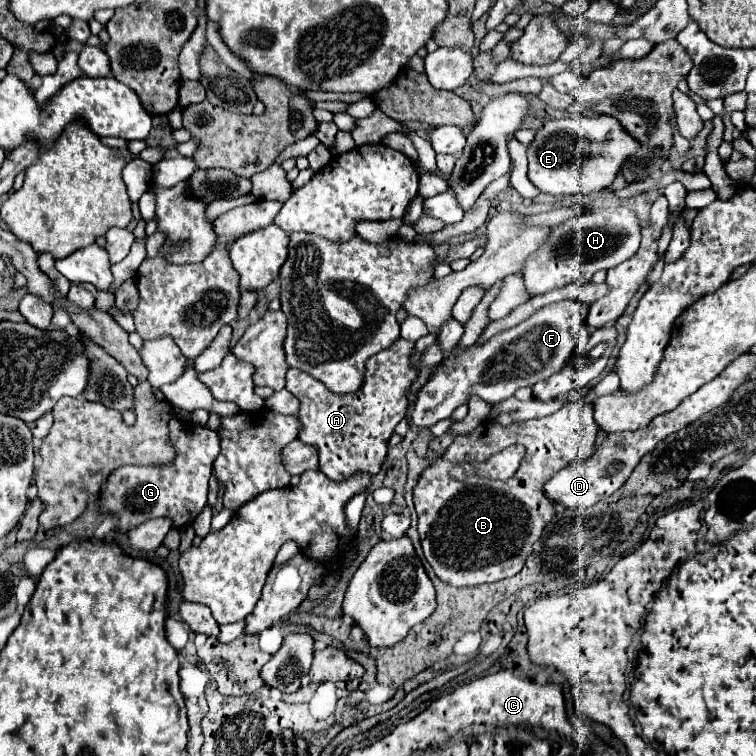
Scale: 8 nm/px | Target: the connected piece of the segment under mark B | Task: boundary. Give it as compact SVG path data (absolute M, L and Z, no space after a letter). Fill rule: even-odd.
M570 402L556 414L546 418L512 422L508 426L502 426L498 422L482 422L474 432L456 436L446 454L436 458L436 462L422 472L418 484L414 486L414 506L418 514L420 542L424 556L434 568L436 576L452 586L480 586L518 574L524 568L526 558L532 554L532 544L542 536L546 524L554 518L554 502L546 500L546 492L542 492L546 480L550 480L558 470L572 464L574 460L582 460L594 454L598 430L600 428L596 426L592 406ZM514 444L522 444L526 448L526 454L520 462L518 472L510 480L490 480L478 474L472 474L466 480L454 480L450 476L452 466L486 462L490 456L494 456L494 452L502 452L502 448Z

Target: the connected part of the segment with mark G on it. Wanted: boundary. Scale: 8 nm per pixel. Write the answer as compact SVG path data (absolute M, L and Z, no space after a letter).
M170 420L170 446L176 450L176 458L170 464L160 466L122 466L108 478L108 488L102 492L102 510L120 516L118 530L128 532L138 524L168 516L176 528L188 526L206 506L208 480L212 476L212 464L220 452L218 434L206 426L190 426L180 420Z

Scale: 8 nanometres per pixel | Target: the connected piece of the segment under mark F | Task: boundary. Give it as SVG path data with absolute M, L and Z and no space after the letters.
M576 300L554 302L542 306L528 320L492 336L484 344L472 344L466 348L456 346L418 390L410 422L418 428L430 428L438 420L450 418L452 412L458 406L468 404L472 396L478 396L488 404L498 404L512 398L518 388L534 386L538 380L546 380L550 374L560 372L576 350L574 326L584 326L584 332L588 332L584 312L586 306Z

